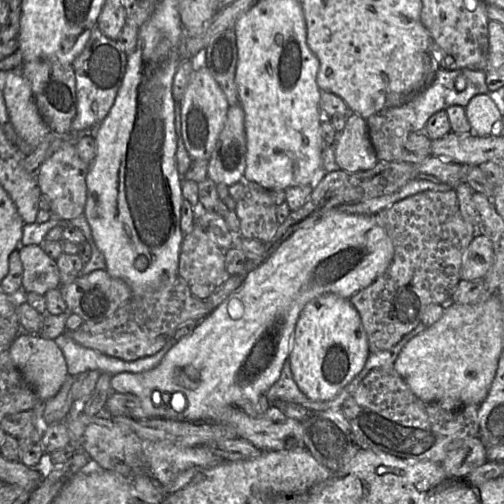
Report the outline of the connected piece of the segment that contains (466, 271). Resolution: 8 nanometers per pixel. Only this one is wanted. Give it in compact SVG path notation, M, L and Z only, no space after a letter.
M476 234L463 254L460 280L476 280L484 277L494 259L493 245L489 238Z

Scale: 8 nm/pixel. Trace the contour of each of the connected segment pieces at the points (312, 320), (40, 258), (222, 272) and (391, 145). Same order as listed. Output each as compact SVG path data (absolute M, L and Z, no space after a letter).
M326 293L302 309L292 333L288 361L300 391L312 401L335 397L362 370L369 355L361 318L349 299Z
M19 245L17 251L23 269L21 291L24 294L45 296L48 291L61 286L56 261L47 256L39 245Z
M195 222L192 231L182 240L178 276L188 285L203 284L214 289L224 283L230 275L225 268L225 251L220 249L207 235L207 233Z
M402 105L367 117L368 136L378 160L395 162L399 157L403 145L413 132L414 115L413 106Z

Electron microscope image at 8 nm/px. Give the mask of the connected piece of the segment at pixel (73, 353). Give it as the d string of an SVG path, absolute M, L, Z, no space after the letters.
M60 334L55 344L62 352L68 371L69 378L77 378L79 375L97 370L102 374L114 376L120 373L141 373L155 368L175 346L172 338L158 353L135 361L123 361L115 357L104 355L96 350L83 347L74 342L66 334Z

